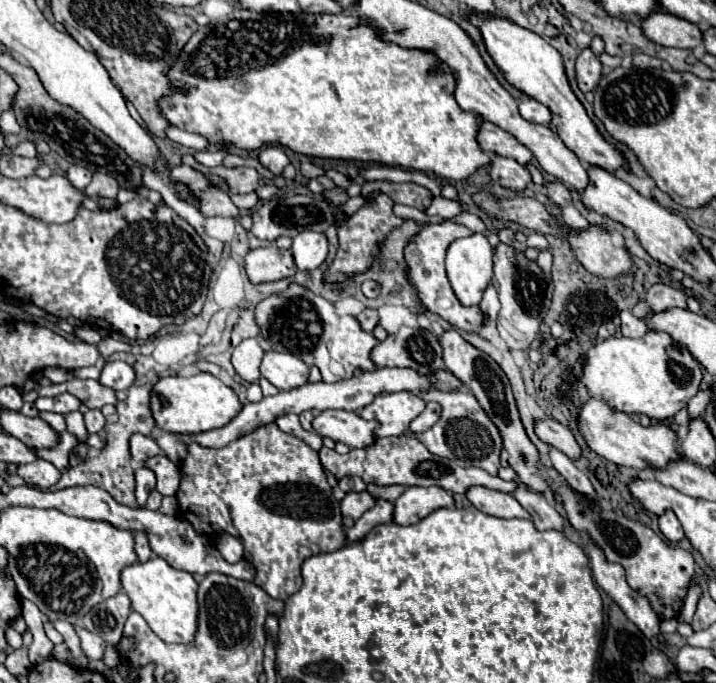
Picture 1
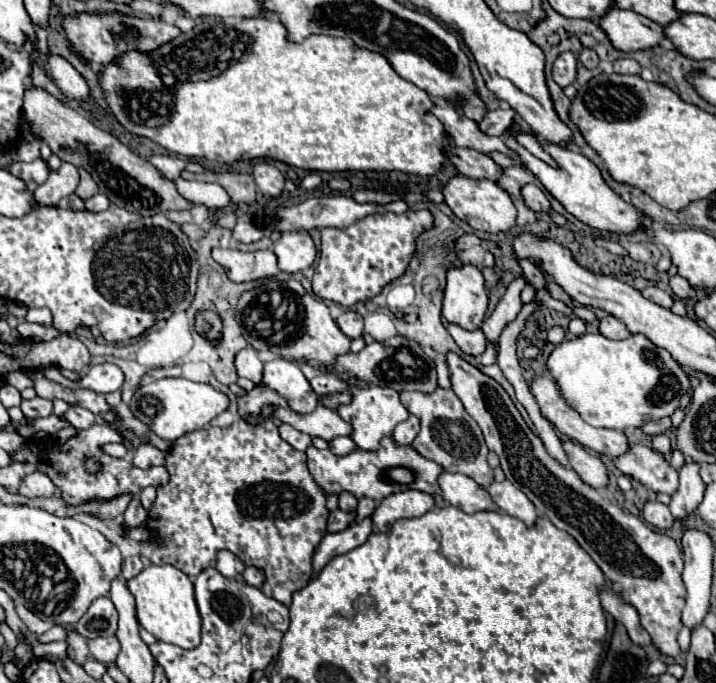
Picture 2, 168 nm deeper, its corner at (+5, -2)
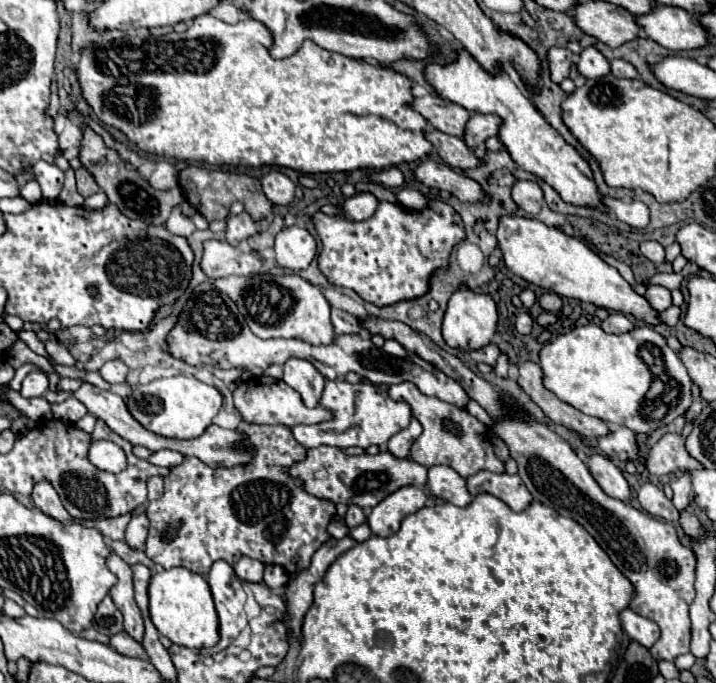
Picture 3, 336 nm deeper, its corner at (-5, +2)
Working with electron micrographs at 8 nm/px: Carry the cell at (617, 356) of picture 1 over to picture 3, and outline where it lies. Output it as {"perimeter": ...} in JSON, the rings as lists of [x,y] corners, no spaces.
{"perimeter":[[[588,323],[582,327],[574,327],[554,341],[546,343],[540,351],[540,367],[542,367],[542,383],[548,391],[552,391],[558,399],[568,405],[580,409],[586,415],[598,417],[602,421],[612,421],[628,427],[634,433],[652,433],[658,427],[672,423],[678,415],[682,415],[690,403],[690,377],[680,361],[680,357],[666,345],[666,339],[650,327],[634,327],[622,335],[604,333],[598,325]]]}

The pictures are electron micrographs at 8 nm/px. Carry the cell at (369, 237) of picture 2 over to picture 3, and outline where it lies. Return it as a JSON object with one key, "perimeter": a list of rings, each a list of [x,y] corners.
{"perimeter":[[[382,201],[378,205],[376,213],[366,221],[350,221],[344,215],[326,215],[326,213],[318,211],[312,217],[312,221],[314,221],[314,227],[322,241],[322,251],[318,253],[320,271],[328,277],[330,283],[350,287],[362,299],[366,299],[378,307],[420,299],[422,295],[428,293],[434,271],[448,269],[450,253],[452,253],[454,245],[458,245],[460,241],[466,239],[466,231],[464,231],[464,225],[462,225],[462,219],[458,217],[458,213],[444,201],[430,201],[430,203],[432,203],[432,207],[428,207],[428,209],[404,213],[394,203]]]}

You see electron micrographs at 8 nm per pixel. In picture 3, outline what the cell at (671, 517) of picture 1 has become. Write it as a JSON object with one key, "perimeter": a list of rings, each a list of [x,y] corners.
{"perimeter":[[[644,483],[638,491],[638,501],[642,505],[642,509],[646,509],[650,515],[654,517],[662,517],[664,521],[670,523],[678,523],[678,511],[672,505],[670,499],[666,499],[664,491],[652,483]]]}

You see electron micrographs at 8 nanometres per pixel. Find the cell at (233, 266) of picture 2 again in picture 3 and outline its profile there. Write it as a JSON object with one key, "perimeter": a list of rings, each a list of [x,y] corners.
{"perimeter":[[[206,241],[200,269],[210,279],[228,275],[254,275],[262,269],[262,261],[256,255],[232,247],[230,243]]]}

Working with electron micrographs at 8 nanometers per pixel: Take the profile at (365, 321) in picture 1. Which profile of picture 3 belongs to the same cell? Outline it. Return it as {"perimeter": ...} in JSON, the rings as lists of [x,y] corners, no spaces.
{"perimeter":[[[332,307],[332,325],[334,325],[336,335],[358,333],[362,329],[360,321],[354,315],[350,315],[350,313],[342,311],[342,309],[334,309],[334,307]]]}

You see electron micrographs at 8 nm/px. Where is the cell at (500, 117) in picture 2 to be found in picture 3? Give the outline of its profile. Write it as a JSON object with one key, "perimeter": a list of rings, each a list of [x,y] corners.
{"perimeter":[[[470,113],[470,125],[466,125],[466,137],[462,139],[466,141],[466,145],[470,145],[470,149],[476,149],[488,137],[498,135],[498,127],[500,127],[500,117]]]}

